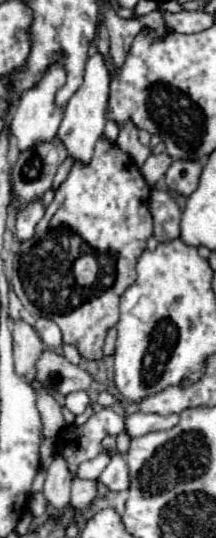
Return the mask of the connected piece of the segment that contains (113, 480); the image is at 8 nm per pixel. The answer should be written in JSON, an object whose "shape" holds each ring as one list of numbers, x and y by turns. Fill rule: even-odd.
{"shape":[[119,454,111,456,111,462,107,464,107,468,99,476,99,480,109,490,113,490,113,492,127,490,129,488,129,468,127,468,127,460,123,456,119,456]]}

